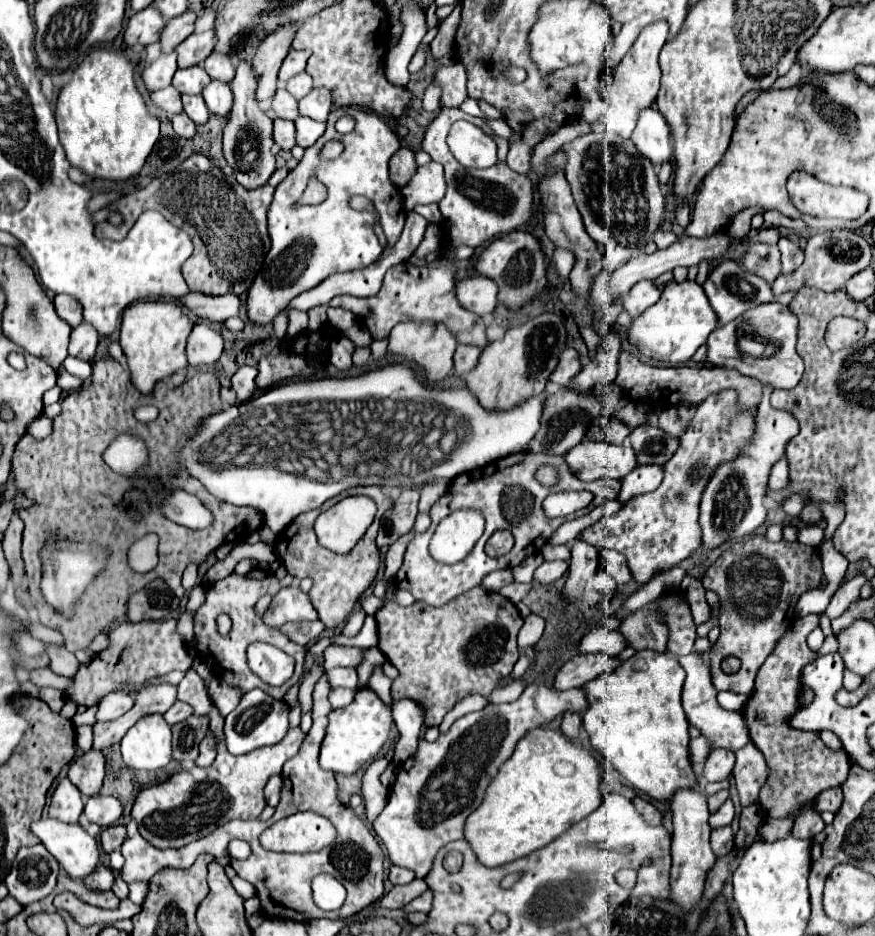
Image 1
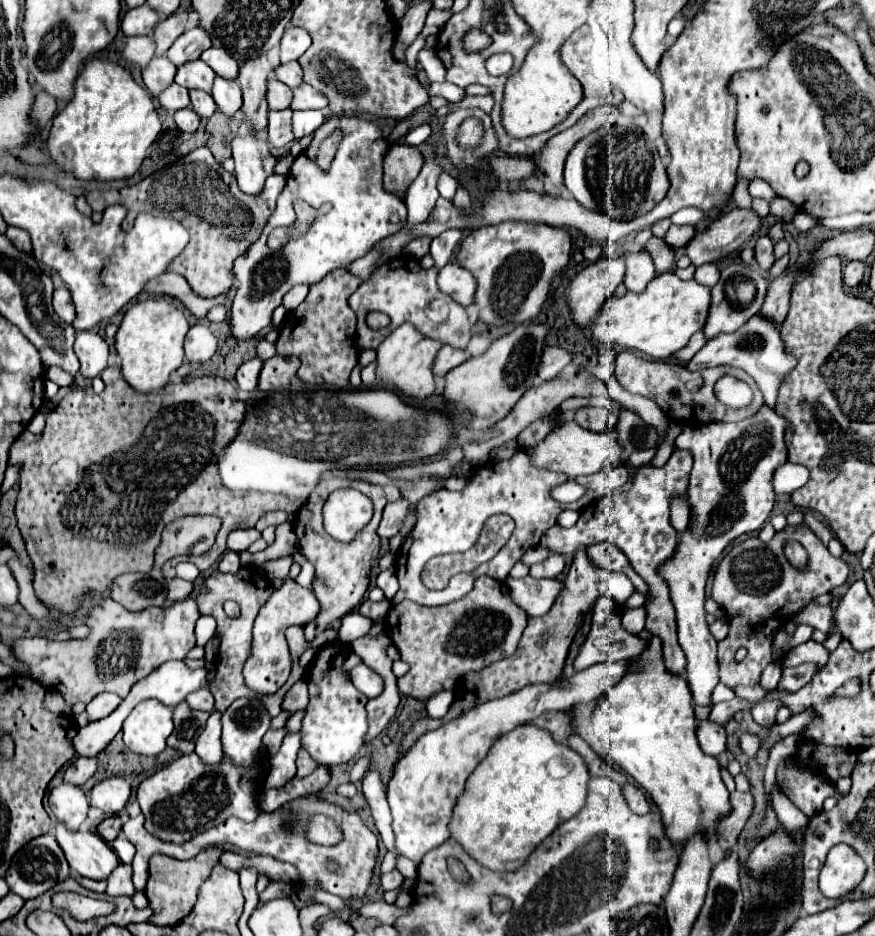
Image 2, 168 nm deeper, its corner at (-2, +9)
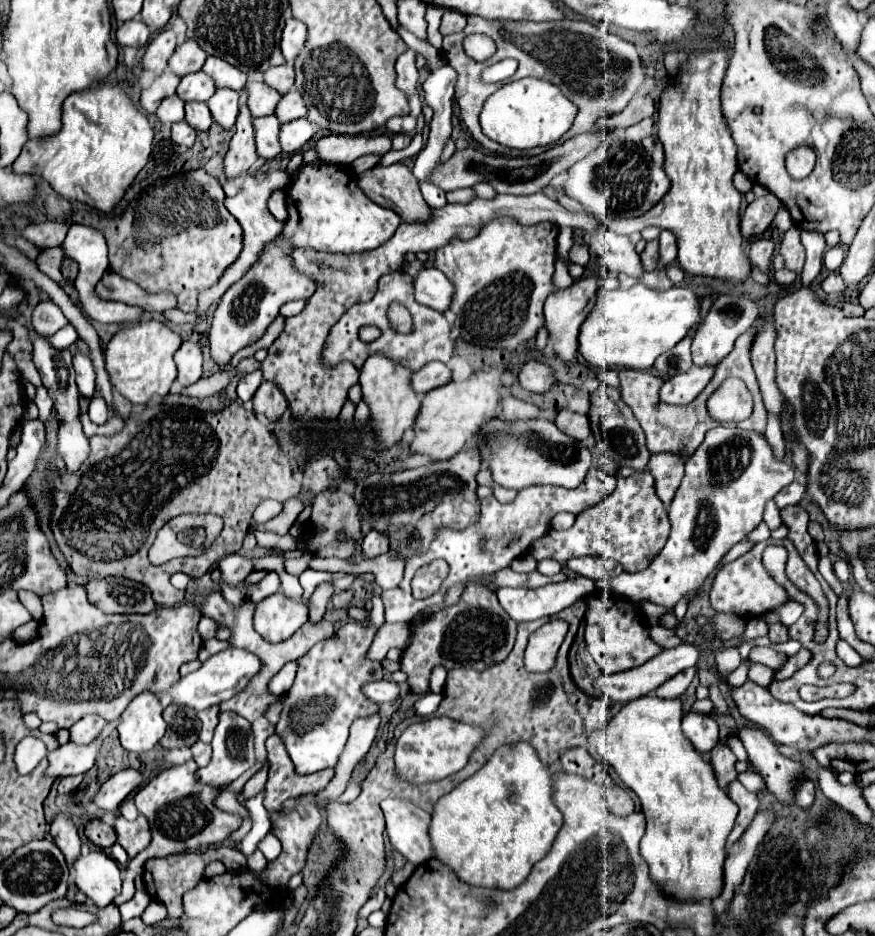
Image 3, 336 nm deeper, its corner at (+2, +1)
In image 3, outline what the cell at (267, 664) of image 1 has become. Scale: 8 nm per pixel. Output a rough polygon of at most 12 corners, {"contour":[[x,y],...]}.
{"contour":[[277,592],[255,608],[255,630],[283,642],[309,620],[305,602]]}

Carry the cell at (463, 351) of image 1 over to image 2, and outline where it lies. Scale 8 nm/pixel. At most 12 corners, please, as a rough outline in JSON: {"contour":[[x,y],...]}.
{"contour":[[443,346],[435,356],[435,376],[449,370],[471,356],[465,350]]}

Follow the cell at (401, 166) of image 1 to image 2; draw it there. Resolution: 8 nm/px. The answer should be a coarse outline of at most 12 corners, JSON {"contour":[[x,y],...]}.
{"contour":[[395,144],[383,158],[383,188],[405,198],[421,172],[417,148]]}

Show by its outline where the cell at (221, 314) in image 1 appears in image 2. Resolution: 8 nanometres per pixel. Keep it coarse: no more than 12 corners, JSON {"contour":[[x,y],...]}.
{"contour":[[165,272],[151,280],[147,294],[165,294],[179,300],[197,318],[225,302],[197,296],[179,274]]}

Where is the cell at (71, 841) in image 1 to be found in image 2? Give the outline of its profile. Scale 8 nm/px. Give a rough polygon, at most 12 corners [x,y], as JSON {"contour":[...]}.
{"contour":[[55,824],[55,838],[77,874],[107,880],[119,866],[91,832]]}

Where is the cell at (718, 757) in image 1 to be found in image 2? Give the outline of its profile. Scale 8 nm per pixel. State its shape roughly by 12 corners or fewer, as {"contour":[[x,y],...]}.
{"contour":[[699,720],[695,734],[709,756],[727,748],[725,726]]}

